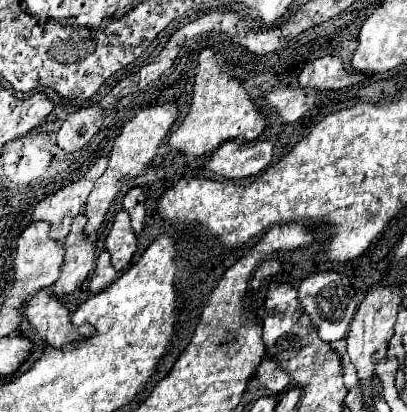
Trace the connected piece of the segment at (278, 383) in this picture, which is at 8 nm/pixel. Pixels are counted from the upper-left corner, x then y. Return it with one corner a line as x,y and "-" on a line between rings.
262,360
256,370
256,380
262,384
262,388
270,390
272,394
282,392
290,384
290,376
282,372
272,360

